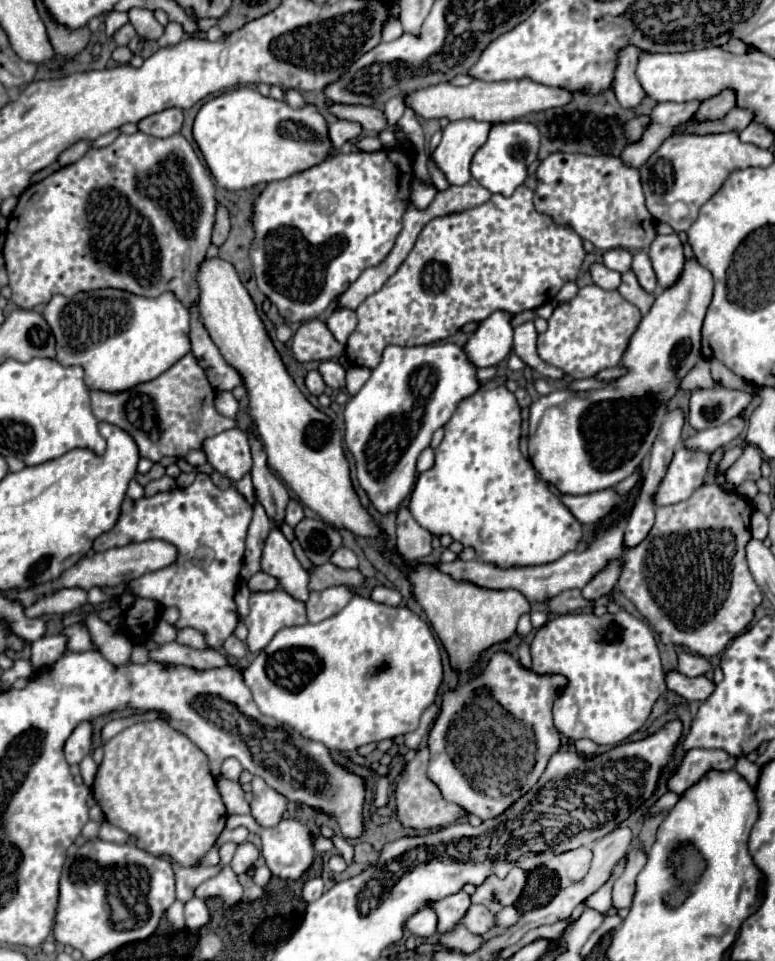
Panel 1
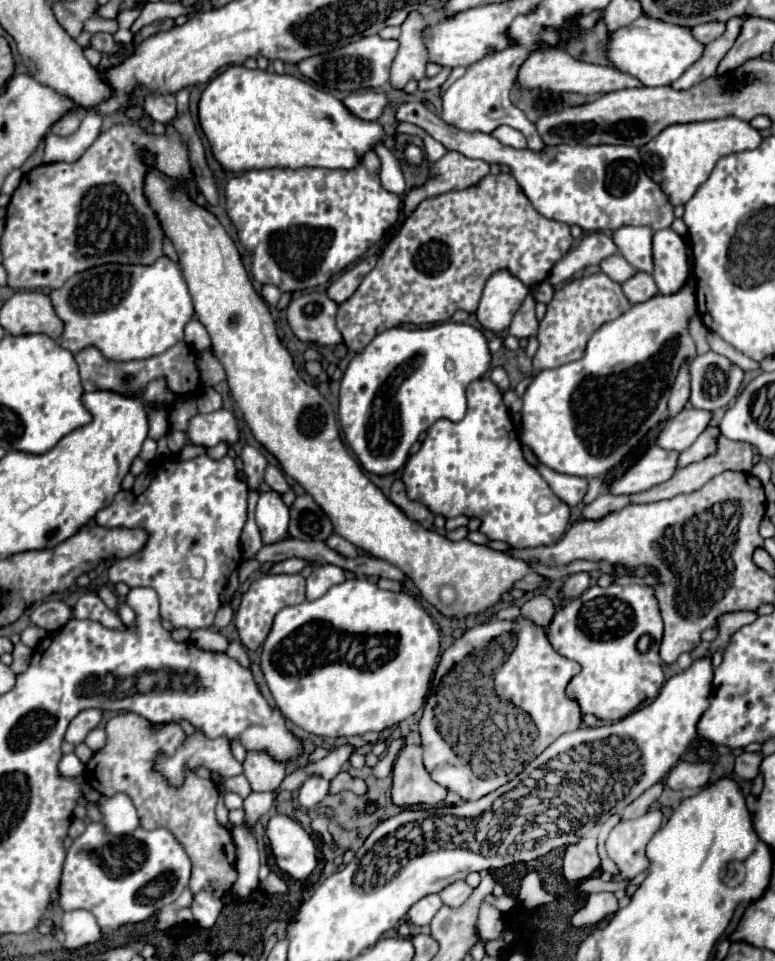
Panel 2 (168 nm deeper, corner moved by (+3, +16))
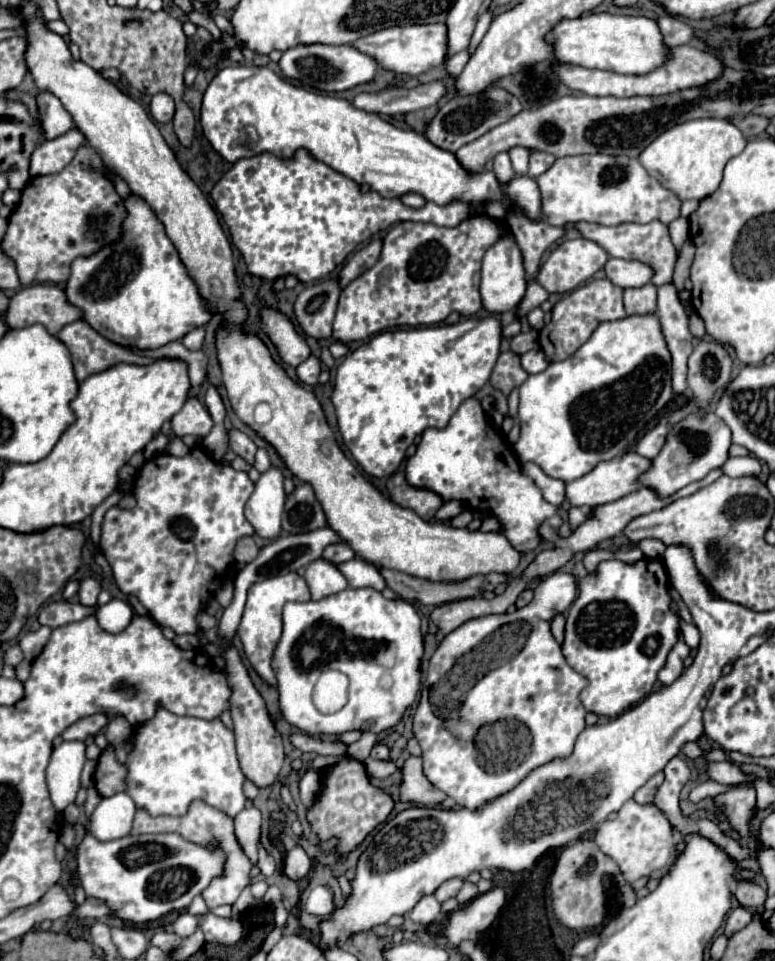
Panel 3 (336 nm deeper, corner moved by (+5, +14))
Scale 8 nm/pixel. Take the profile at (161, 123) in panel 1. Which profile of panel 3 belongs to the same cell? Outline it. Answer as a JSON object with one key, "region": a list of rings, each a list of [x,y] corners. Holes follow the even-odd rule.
{"region":[[[164,92],[152,96],[150,114],[156,122],[170,122],[174,118],[174,100]]]}

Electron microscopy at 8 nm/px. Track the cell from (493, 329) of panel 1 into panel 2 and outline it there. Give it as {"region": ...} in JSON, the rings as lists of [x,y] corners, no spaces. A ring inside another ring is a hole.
{"region":[[[506,268],[494,272],[484,286],[480,306],[476,310],[478,322],[496,334],[504,332],[526,294],[528,288]]]}

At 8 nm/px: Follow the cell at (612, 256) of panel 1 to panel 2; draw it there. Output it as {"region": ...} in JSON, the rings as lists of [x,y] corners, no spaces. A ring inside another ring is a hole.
{"region":[[[590,232],[584,234],[582,240],[568,250],[564,258],[560,258],[554,268],[550,270],[546,282],[552,286],[558,286],[562,282],[568,282],[576,272],[600,264],[604,258],[616,254],[618,248],[612,244],[612,238],[604,232]]]}

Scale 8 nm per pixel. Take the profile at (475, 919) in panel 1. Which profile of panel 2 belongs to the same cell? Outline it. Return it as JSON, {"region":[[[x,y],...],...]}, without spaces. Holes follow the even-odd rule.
{"region":[[[458,880],[450,886],[446,886],[442,892],[440,892],[440,898],[446,906],[460,906],[464,904],[464,900],[472,894],[472,888],[464,882],[464,880]]]}

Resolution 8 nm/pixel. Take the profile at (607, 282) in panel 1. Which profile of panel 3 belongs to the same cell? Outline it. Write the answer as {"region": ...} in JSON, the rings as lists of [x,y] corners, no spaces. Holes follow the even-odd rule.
{"region":[[[610,258],[604,266],[606,278],[620,286],[620,288],[638,288],[650,282],[652,268],[638,262],[638,260],[622,260],[622,258]]]}

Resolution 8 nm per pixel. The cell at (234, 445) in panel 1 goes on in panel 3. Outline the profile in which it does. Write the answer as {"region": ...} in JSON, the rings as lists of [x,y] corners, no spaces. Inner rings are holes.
{"region":[[[188,398],[180,412],[172,416],[172,430],[176,436],[192,434],[192,436],[208,436],[214,422],[198,398]]]}

